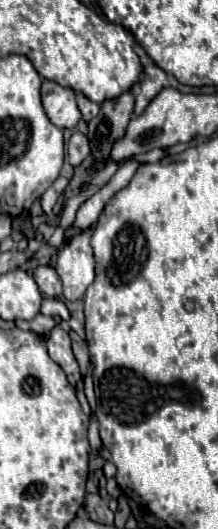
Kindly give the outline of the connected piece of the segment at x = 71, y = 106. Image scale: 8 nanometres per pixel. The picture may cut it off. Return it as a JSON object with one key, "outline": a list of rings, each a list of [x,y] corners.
{"outline":[[[42,81],[42,103],[48,119],[60,129],[72,129],[80,121],[74,91],[60,87],[54,81]]]}

